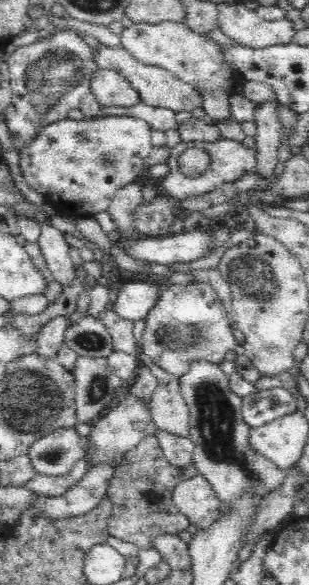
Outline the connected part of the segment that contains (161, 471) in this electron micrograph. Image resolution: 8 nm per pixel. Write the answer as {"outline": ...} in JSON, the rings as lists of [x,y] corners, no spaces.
{"outline":[[[156,435],[144,437],[124,460],[116,467],[110,479],[106,496],[113,502],[113,509],[107,522],[110,535],[134,543],[142,549],[151,549],[159,535],[178,534],[189,527],[190,521],[173,503],[172,493],[179,482],[198,474],[194,464],[189,467],[175,467],[164,456]]]}

